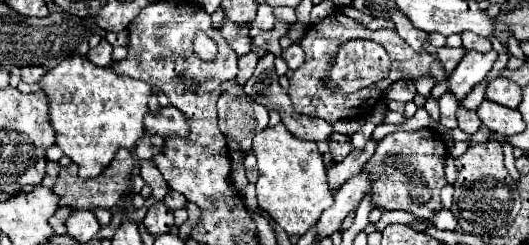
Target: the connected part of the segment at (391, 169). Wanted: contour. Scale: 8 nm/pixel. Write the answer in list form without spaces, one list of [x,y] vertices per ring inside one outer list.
[[[418,129],[418,131],[396,131],[386,135],[372,159],[366,163],[374,169],[374,185],[372,185],[372,201],[376,207],[384,209],[404,209],[418,217],[434,217],[442,209],[440,191],[446,185],[444,179],[444,161],[448,155],[448,147],[444,137],[434,129]]]

